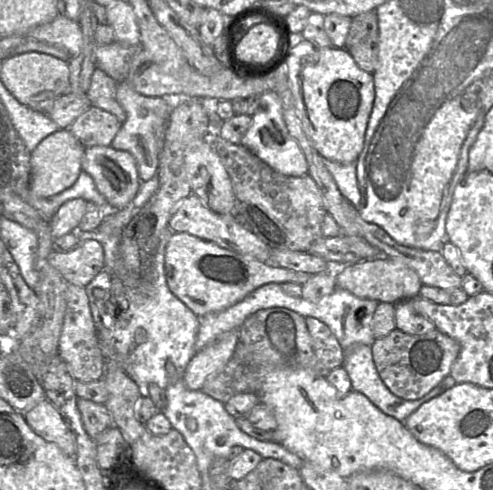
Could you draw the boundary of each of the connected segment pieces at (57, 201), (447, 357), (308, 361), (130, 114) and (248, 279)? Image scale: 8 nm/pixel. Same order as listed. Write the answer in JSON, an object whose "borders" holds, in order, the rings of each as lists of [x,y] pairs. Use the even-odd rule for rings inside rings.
{"borders":[[[[83,170],[69,188],[47,199],[52,207],[59,208],[64,202],[75,198],[82,198],[87,202],[92,202],[99,206],[103,211],[118,210],[109,208],[105,198],[96,189],[90,175]]],[[[395,328],[386,336],[375,338],[370,346],[382,382],[393,395],[403,400],[422,398],[432,390],[450,374],[460,351],[456,340],[436,329],[422,335],[409,335]]],[[[280,307],[258,310],[243,322],[238,331],[238,340],[232,357],[220,373],[206,380],[201,391],[223,404],[239,393],[252,393],[260,397],[265,376],[273,368],[307,369],[323,377],[326,377],[330,371],[319,362],[313,351],[305,318]]],[[[125,80],[117,85],[116,99],[124,109],[126,119],[111,142],[111,146],[131,154],[136,162],[140,181],[147,182],[154,176],[158,176],[159,156],[162,151],[162,141],[167,123],[173,110],[173,99],[171,97],[141,95]]],[[[174,232],[165,250],[167,286],[198,317],[225,310],[263,285],[289,282],[303,285],[309,277],[306,273],[267,265],[188,233]]]]}

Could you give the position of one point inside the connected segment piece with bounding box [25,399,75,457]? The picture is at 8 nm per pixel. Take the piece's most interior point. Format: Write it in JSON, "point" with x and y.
{"point":[44,419]}

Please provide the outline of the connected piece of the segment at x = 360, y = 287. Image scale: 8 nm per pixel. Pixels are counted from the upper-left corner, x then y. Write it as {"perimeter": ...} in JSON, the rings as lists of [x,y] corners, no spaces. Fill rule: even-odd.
{"perimeter":[[[379,257],[348,265],[337,275],[336,288],[344,289],[358,298],[378,303],[396,304],[419,295],[422,283],[417,273],[390,257]]]}

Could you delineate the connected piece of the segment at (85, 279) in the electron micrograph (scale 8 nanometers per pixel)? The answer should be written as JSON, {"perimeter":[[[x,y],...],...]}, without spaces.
{"perimeter":[[[95,239],[80,240],[78,245],[68,252],[50,252],[46,262],[57,269],[68,283],[85,287],[96,275],[104,270],[103,247]]]}

